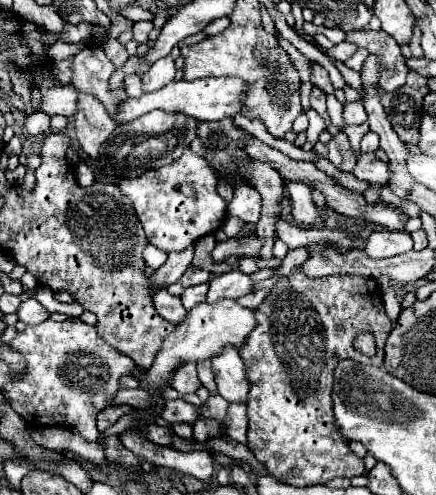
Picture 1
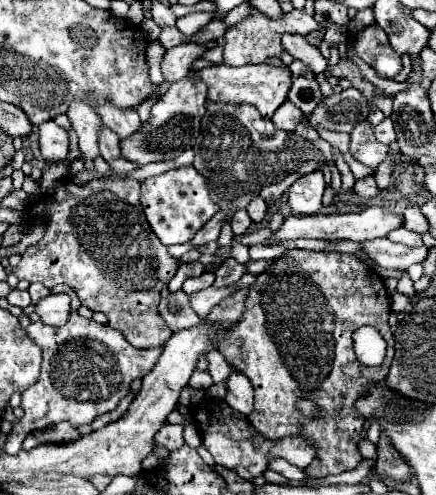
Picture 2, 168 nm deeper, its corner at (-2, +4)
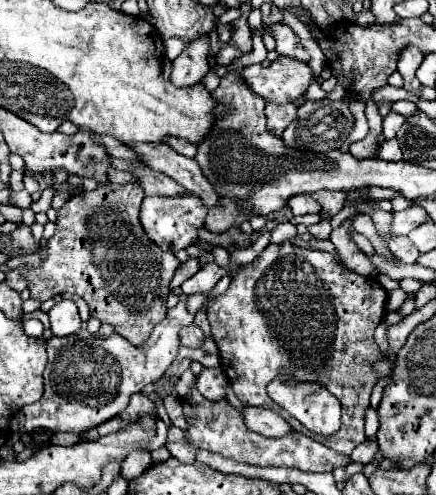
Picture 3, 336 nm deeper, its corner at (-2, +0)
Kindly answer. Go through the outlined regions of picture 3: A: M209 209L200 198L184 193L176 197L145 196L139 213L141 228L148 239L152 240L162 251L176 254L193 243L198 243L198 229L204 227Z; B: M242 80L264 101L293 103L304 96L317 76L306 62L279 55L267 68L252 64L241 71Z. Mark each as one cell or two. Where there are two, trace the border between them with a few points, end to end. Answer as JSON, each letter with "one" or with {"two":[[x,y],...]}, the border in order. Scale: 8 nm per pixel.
{"A":"one","B":"one"}

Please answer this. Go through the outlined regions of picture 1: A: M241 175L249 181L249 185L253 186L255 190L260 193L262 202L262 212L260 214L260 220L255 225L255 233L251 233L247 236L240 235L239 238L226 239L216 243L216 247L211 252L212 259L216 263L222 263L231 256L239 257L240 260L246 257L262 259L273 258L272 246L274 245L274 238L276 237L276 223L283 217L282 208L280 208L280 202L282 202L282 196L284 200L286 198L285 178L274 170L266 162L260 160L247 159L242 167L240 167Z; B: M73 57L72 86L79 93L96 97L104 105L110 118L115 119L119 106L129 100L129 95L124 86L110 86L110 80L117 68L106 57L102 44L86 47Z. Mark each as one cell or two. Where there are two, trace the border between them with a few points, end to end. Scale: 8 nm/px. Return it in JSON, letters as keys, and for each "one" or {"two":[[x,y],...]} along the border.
{"A":{"two":[[254,233],[262,240],[260,256]]},"B":"one"}

